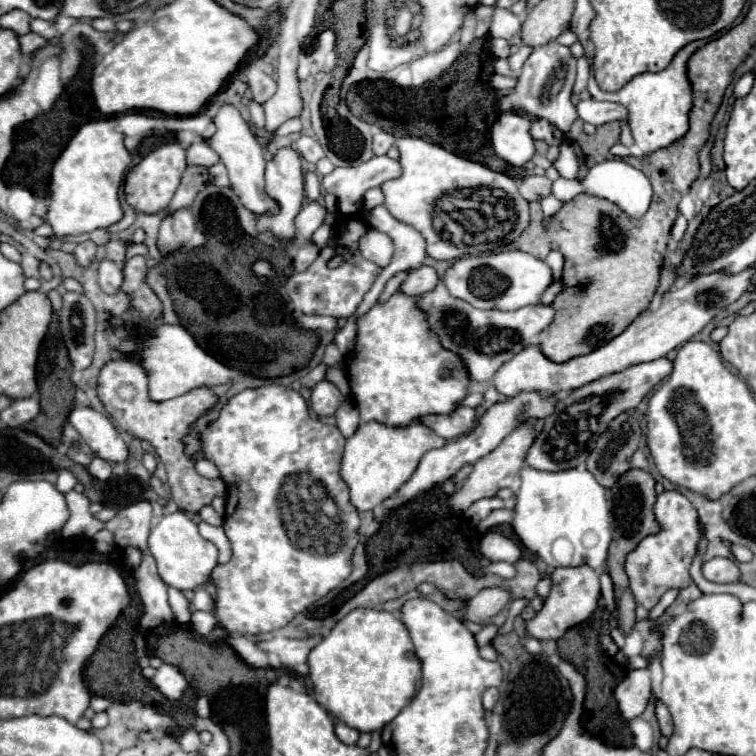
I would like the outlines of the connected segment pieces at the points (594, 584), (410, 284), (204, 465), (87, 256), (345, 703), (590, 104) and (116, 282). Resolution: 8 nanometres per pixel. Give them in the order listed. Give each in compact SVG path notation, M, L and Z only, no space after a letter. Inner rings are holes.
M590 565L580 567L556 567L552 573L552 589L544 601L544 607L534 619L526 623L526 631L534 639L560 639L568 629L586 621L598 607L600 599L600 577Z
M422 265L420 269L412 271L408 275L408 279L402 283L402 291L408 293L408 295L422 295L422 293L430 293L440 281L440 275L434 267L428 267L428 265Z
M198 459L196 461L196 471L204 477L220 477L220 469L208 459Z
M92 241L78 243L78 245L76 245L76 251L74 251L74 255L76 255L78 263L80 263L82 267L86 267L86 265L90 265L90 263L94 261L94 257L96 257L96 245L94 245Z
M354 609L308 655L314 699L360 733L380 731L414 697L422 669L406 625L388 611Z
M586 99L576 105L576 111L582 121L592 123L592 125L604 125L610 121L620 121L628 117L628 109L620 103L608 103L608 101L596 101L596 99Z
M102 259L98 263L98 281L100 281L100 287L106 291L106 293L118 293L120 291L120 285L122 285L122 271L120 267L110 261L110 259Z

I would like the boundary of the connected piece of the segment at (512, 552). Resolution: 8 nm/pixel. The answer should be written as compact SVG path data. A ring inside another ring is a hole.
M488 531L482 541L480 541L480 551L484 557L488 557L490 561L508 561L508 563L516 563L520 557L522 557L522 551L520 547L500 535L500 533L494 533L494 531Z

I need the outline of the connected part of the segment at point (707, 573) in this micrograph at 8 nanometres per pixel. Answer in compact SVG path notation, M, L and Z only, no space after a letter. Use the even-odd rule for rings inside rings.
M714 557L702 565L702 573L708 581L714 583L738 583L740 581L740 569L732 559L726 557Z

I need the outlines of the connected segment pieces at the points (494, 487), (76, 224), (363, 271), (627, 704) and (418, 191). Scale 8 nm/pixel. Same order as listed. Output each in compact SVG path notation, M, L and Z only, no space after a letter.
M532 419L528 421L520 421L516 423L514 431L492 451L488 453L486 457L482 457L480 461L474 463L472 467L472 473L468 475L468 479L464 481L462 489L458 489L452 497L450 497L450 507L452 511L462 511L462 509L468 509L474 501L482 499L482 497L492 497L496 495L500 489L504 487L516 487L516 483L520 481L520 469L524 465L524 459L526 459L526 453L528 449L532 447L536 439L536 423Z
M114 119L82 125L52 167L48 223L54 229L54 235L80 235L118 223L124 217L118 193L130 163L132 155L124 147L124 135L114 129Z
M356 249L356 257L352 257L352 261L348 261L348 265L340 265L340 269L328 269L324 265L324 257L318 257L304 273L294 273L286 285L284 285L284 293L290 299L290 305L306 315L332 315L338 319L348 319L356 313L358 303L362 301L364 293L372 287L372 283L376 281L378 273L382 269L360 257L358 249Z
M634 669L634 671L630 671L614 691L620 713L628 721L632 717L640 715L646 709L646 703L648 703L650 695L652 695L650 669Z
M400 137L396 141L396 147L400 151L400 163L402 163L402 177L398 179L392 179L392 181L386 181L382 185L382 191L384 191L384 207L402 223L408 223L412 225L414 229L418 229L422 233L422 237L426 239L426 253L438 261L448 261L448 259L458 259L462 255L468 255L468 253L476 253L476 251L488 251L488 247L456 247L452 245L450 241L444 241L440 237L440 233L436 233L436 229L432 229L432 213L434 213L434 207L436 207L436 199L440 199L444 193L450 193L457 189L464 188L500 188L506 193L512 193L512 197L516 197L516 203L518 203L518 209L520 209L520 217L516 219L516 233L510 233L504 241L500 243L512 243L528 225L530 225L530 203L520 197L520 191L518 191L518 185L512 177L504 175L504 173L498 173L498 171L492 171L488 169L486 165L482 163L476 163L476 161L468 161L464 157L458 157L450 151L446 151L444 147L440 145L434 145L434 143L428 143L424 139L416 139L416 137Z

